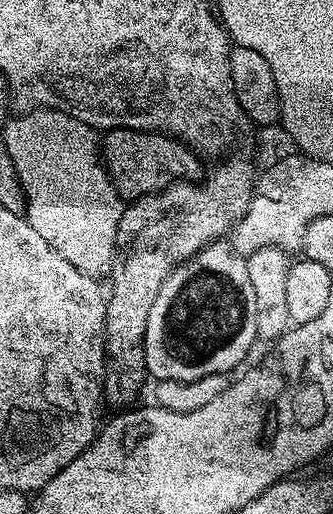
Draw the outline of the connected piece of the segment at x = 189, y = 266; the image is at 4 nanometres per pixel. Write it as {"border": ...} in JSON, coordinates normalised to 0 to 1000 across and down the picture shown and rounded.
{"border":[[[643,471],[598,486],[489,549],[477,580],[453,595],[435,644],[435,720],[462,741],[574,743],[634,728],[688,728],[745,689],[778,656],[766,642],[766,570],[742,543],[736,498],[697,486],[685,473]]]}

